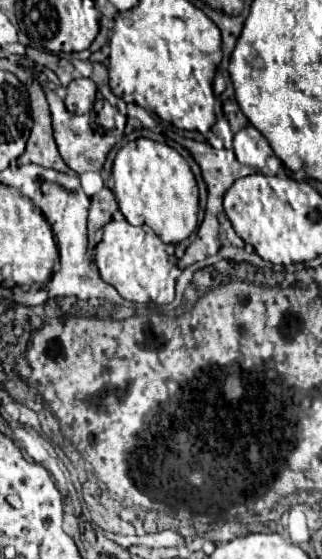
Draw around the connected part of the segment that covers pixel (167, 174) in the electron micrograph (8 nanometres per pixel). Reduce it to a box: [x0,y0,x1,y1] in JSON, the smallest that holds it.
[113,139,199,243]

